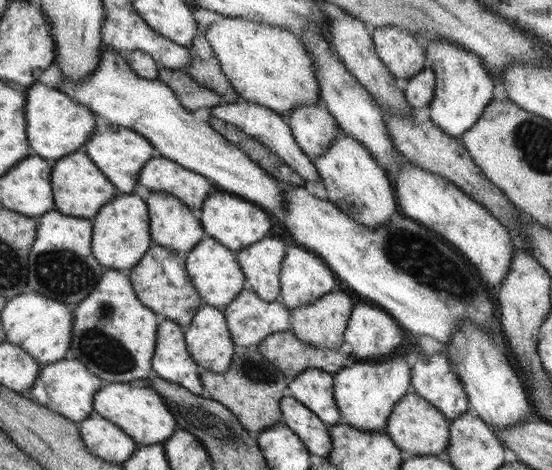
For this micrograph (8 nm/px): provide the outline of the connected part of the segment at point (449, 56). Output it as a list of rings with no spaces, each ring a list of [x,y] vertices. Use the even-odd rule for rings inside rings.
[[[427,39],[428,66],[436,73],[435,99],[428,105],[430,120],[451,137],[459,137],[480,120],[484,109],[496,95],[496,83],[481,63],[481,58],[471,51],[444,39]]]

